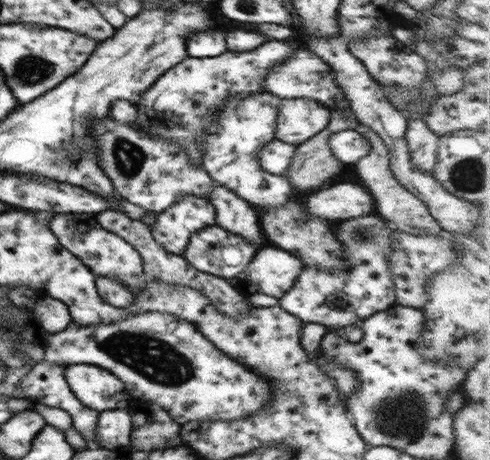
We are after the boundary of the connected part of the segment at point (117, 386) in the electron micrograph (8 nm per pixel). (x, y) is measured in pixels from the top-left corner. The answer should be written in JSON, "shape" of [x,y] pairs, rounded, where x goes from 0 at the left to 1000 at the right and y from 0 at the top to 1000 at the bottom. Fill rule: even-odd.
{"shape":[[[143,793],[133,820],[155,867],[200,898],[259,889],[273,867],[245,822],[202,796]]]}

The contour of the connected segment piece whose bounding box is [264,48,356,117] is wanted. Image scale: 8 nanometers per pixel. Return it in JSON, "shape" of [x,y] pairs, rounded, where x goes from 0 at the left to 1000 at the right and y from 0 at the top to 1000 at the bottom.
{"shape":[[[624,104],[608,107],[608,113],[588,130],[571,137],[563,152],[555,152],[541,170],[541,200],[567,213],[627,213],[645,222],[655,222],[665,235],[678,239],[692,235],[704,248],[722,248],[714,220],[706,213],[704,200],[684,176],[680,152],[647,117]]]}

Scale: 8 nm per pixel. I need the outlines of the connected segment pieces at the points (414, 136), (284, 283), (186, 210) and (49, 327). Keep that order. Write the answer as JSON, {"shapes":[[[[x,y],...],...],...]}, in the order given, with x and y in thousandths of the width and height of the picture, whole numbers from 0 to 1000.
{"shapes":[[[[837,257],[827,289],[839,354],[861,374],[882,376],[892,350],[896,296],[861,257]]],[[[545,533],[529,541],[498,591],[465,613],[498,639],[543,639],[571,652],[596,628],[620,578],[594,548]]],[[[396,422],[376,424],[320,465],[308,507],[343,548],[373,554],[386,517],[414,496],[441,489],[439,448]]],[[[86,641],[63,670],[78,704],[102,726],[118,726],[143,709],[147,689],[131,657]]]]}

